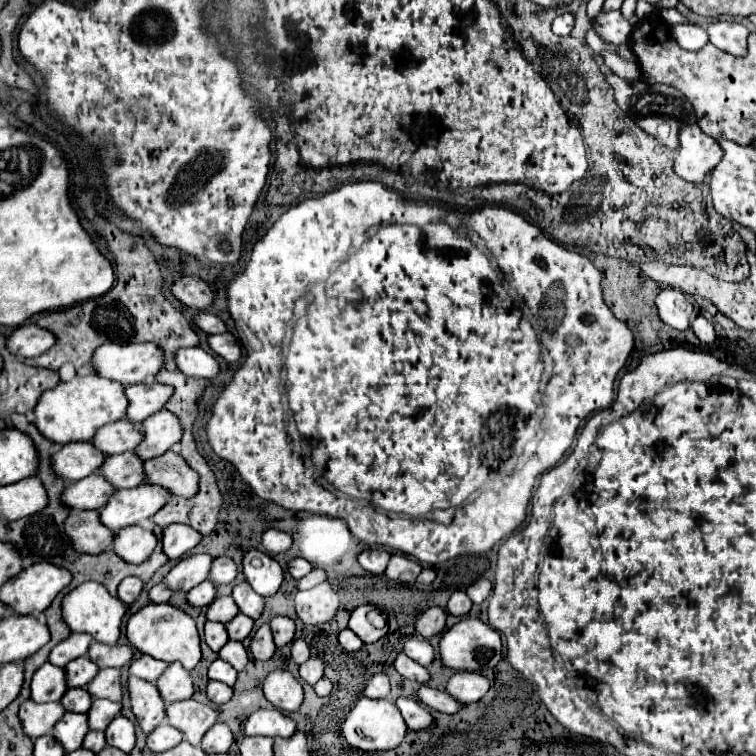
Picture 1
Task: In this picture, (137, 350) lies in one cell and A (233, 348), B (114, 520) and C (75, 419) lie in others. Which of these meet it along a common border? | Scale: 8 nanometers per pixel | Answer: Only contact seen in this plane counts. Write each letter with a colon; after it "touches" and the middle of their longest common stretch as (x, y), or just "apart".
A: apart
B: apart
C: touches (109, 379)

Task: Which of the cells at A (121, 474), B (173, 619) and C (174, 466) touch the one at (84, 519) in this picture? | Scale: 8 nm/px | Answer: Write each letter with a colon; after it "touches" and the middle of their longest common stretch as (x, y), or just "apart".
A: apart
B: apart
C: apart

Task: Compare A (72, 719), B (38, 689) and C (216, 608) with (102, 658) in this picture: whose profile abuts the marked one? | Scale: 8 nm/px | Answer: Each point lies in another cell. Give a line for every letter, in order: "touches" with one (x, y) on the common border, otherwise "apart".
A: apart
B: apart
C: apart

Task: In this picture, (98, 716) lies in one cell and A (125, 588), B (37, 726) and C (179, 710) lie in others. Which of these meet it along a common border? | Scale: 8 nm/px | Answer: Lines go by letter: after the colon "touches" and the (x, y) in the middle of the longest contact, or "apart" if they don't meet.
A: apart
B: apart
C: apart

